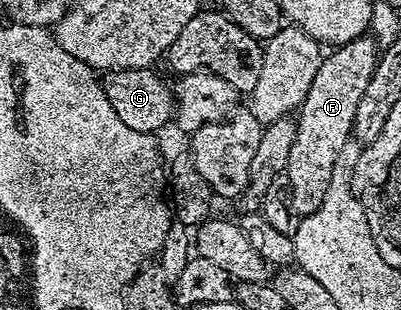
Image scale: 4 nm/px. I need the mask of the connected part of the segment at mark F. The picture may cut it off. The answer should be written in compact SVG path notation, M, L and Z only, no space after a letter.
M362 36L356 42L342 45L333 55L322 57L319 72L315 72L315 81L307 91L307 100L303 100L299 115L296 117L297 135L295 144L289 153L289 169L287 179L287 197L290 207L297 216L314 214L321 207L327 196L327 188L331 184L331 176L335 164L339 160L339 152L343 152L346 142L350 141L355 124L355 116L359 108L359 100L363 100L363 92L367 92L367 84L371 84L371 76L377 67L379 46L372 37Z

